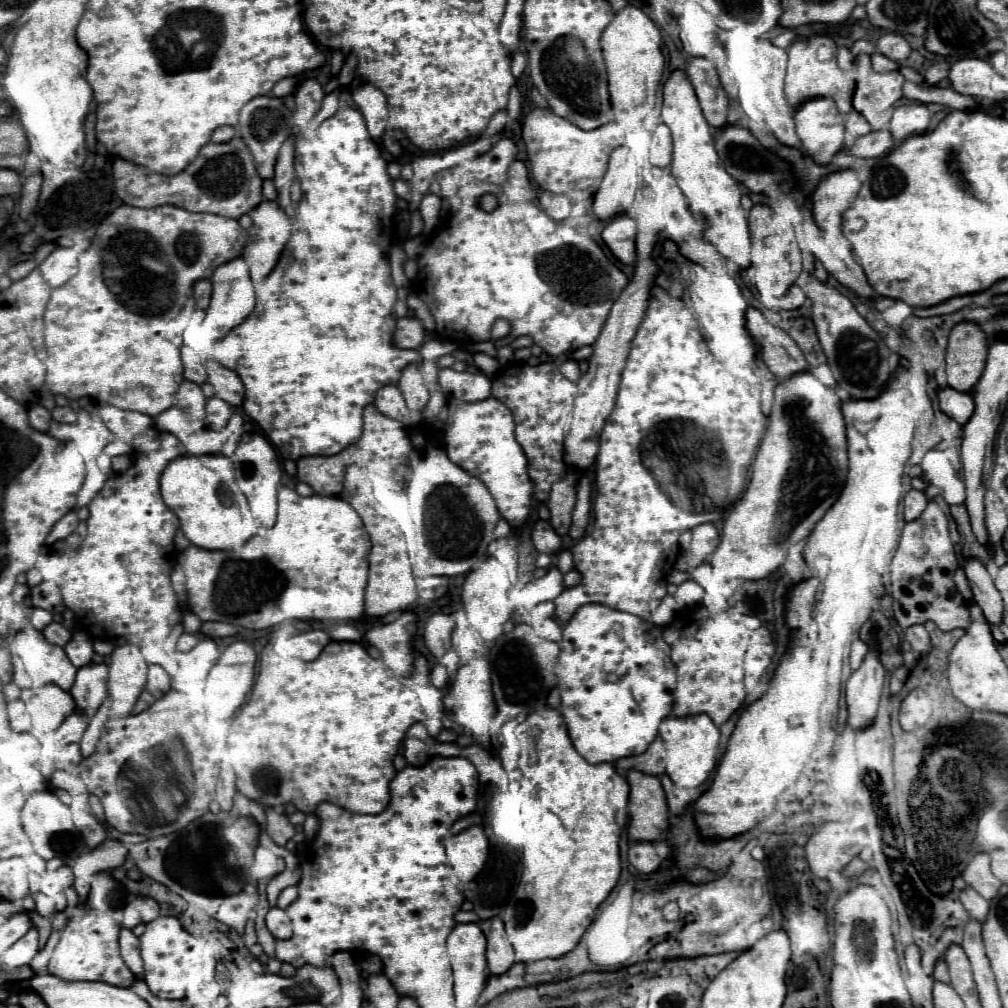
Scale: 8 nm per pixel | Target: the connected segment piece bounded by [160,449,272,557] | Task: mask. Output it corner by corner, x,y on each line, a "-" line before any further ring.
236,449
232,457
222,455
184,455
174,459
160,477
160,489
164,503
178,515
184,535
196,547
208,551
232,551
242,555
244,546
255,535
266,536
272,527
262,527
260,521
250,515
248,495
242,493
236,475

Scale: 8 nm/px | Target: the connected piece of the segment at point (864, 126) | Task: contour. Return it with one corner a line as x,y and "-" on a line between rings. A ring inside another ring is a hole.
852,111
852,113
846,115
844,127
846,127
846,147
850,147
858,137
862,137
862,135
866,135
866,133
872,131
870,125
868,125
868,121
860,113
856,113
856,111

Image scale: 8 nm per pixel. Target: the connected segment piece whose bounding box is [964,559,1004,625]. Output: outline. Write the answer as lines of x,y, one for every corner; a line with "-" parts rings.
968,559
964,565
964,573
970,581
972,591
974,591
974,601
984,611
984,617
992,625
1000,625
1004,603
1002,603
1002,597
994,585
990,573
986,571
986,567
978,559

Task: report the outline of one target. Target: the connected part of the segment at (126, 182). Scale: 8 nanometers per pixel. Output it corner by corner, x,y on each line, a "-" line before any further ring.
240,137
226,143
206,143
194,163
186,171
166,177
136,163
126,163
124,159
113,157
112,176
118,197
132,207
158,207
158,205
178,205
196,213
216,213
230,219
240,219
244,213
254,209
262,201
262,177
254,167
250,149

